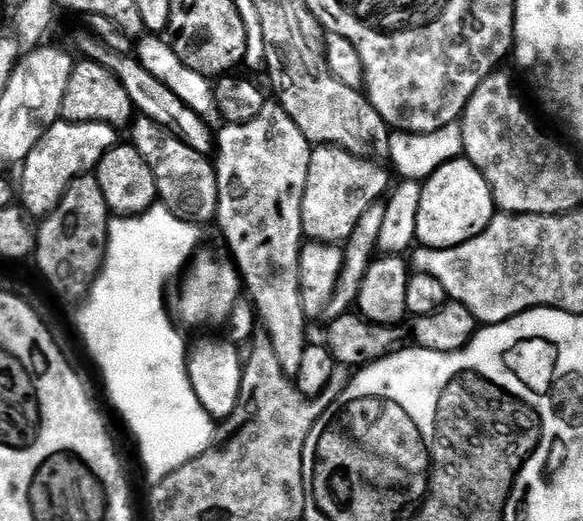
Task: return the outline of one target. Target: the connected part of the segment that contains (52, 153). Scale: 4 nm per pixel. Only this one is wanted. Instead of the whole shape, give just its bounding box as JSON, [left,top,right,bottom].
[18,123,117,213]

